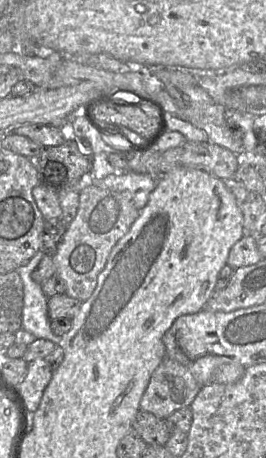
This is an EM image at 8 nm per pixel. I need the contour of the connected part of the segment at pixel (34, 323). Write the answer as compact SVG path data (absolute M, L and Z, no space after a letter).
M38 251L27 264L16 268L23 286L23 307L21 314L21 328L33 334L36 339L45 339L60 344L61 337L53 334L50 327L50 318L47 313L47 296L43 293L40 284L31 278L32 271L44 256Z

